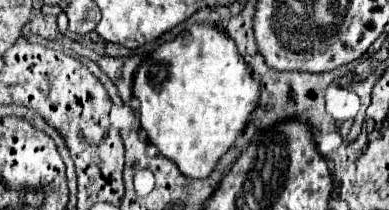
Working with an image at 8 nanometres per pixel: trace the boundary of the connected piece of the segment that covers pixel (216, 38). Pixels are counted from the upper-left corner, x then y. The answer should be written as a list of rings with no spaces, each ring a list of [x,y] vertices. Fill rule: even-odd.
[[[202,22],[194,24],[182,36],[160,44],[148,58],[144,58],[134,76],[132,94],[140,102],[138,114],[142,130],[148,134],[148,140],[160,150],[160,154],[174,160],[184,176],[206,178],[216,162],[234,144],[236,136],[246,128],[246,122],[258,104],[260,90],[244,64],[244,58],[236,52],[234,40],[214,24]]]

